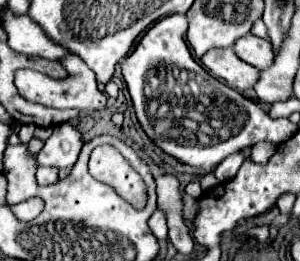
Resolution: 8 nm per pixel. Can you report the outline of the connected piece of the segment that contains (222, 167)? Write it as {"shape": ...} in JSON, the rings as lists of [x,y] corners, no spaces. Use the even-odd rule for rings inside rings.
{"shape":[[[232,153],[230,157],[226,157],[226,159],[214,169],[216,179],[218,179],[220,183],[230,181],[230,179],[238,173],[238,169],[240,169],[242,163],[244,163],[244,155],[242,155],[242,153]]]}

